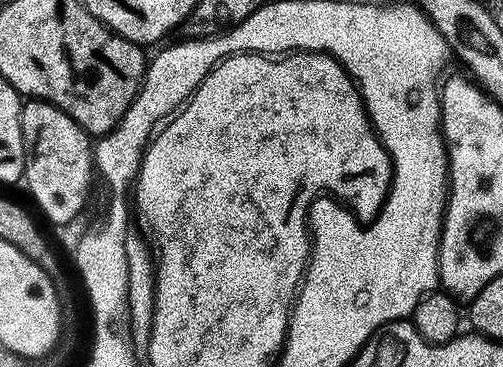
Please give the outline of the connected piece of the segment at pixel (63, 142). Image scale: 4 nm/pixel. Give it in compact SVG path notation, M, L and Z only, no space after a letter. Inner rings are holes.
M37 102L34 105L33 120L37 125L34 126L33 132L31 128L31 143L27 148L23 184L29 187L29 192L37 203L38 213L41 211L53 224L69 224L84 210L85 203L89 200L89 187L93 184L95 144L89 133L84 132L62 108L57 108L48 102Z

